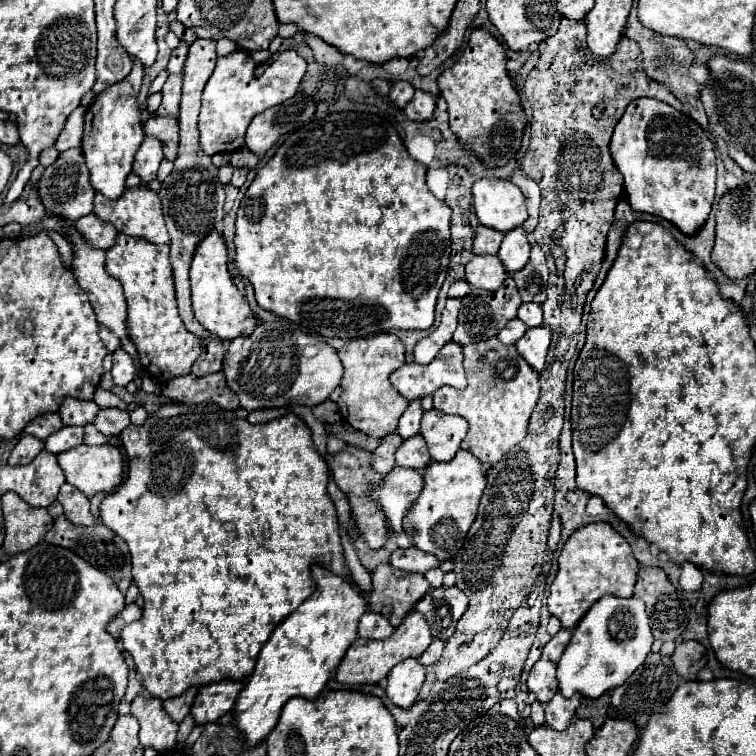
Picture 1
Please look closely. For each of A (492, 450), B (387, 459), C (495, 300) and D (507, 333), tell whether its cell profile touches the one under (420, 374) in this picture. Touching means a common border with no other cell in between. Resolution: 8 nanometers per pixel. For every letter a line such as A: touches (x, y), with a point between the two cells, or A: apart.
A: touches (465, 376)
B: apart
C: touches (457, 342)
D: apart

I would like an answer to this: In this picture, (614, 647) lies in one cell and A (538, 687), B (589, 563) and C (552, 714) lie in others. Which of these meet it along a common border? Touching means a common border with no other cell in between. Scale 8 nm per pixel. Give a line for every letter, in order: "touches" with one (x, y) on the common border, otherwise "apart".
A: touches (557, 678)
B: touches (598, 600)
C: touches (572, 695)

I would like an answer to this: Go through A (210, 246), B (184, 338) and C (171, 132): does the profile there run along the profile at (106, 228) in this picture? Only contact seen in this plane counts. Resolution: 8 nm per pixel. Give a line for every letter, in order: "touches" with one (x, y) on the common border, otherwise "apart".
A: apart
B: touches (113, 244)
C: apart

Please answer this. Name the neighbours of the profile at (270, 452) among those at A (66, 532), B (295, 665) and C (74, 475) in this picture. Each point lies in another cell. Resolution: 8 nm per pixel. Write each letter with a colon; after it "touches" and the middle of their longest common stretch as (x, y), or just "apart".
A: touches (124, 542)
B: touches (298, 606)
C: touches (115, 490)

